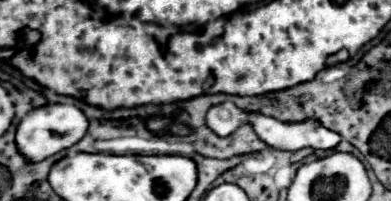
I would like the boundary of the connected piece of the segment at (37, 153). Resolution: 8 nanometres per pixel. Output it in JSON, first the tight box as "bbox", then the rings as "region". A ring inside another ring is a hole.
{"bbox":[16,105,88,161],"region":[[[44,105],[26,115],[22,123],[16,127],[16,145],[26,159],[42,161],[78,143],[84,137],[86,129],[88,129],[88,119],[76,105]]]}

